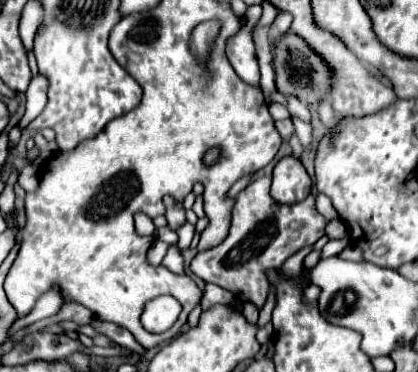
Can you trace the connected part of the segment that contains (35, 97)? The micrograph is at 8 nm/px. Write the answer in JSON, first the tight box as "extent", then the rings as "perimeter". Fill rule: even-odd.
{"extent":[18,73,50,130],"perimeter":[[[42,73],[32,77],[32,83],[26,91],[26,111],[18,123],[20,130],[23,130],[43,111],[44,105],[46,105],[46,97],[48,97],[48,85],[50,83],[46,81],[46,77],[42,77]]]}

